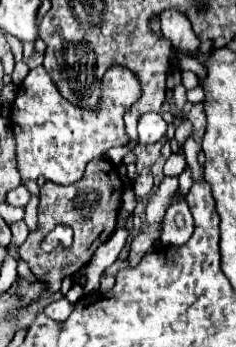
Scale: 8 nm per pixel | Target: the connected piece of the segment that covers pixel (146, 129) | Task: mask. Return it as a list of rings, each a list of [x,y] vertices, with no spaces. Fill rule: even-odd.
[[[143,114],[139,120],[139,142],[141,144],[153,144],[165,138],[167,134],[167,122],[161,118],[161,114]]]

